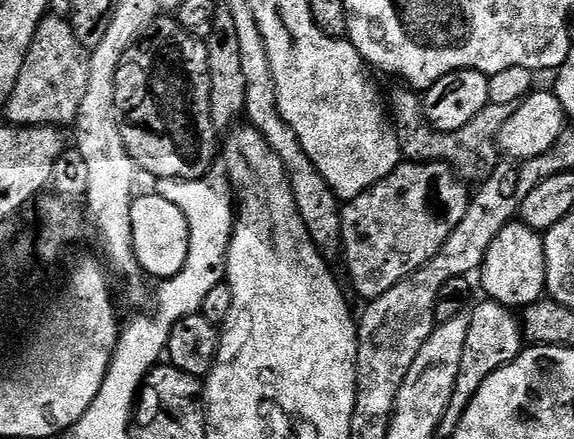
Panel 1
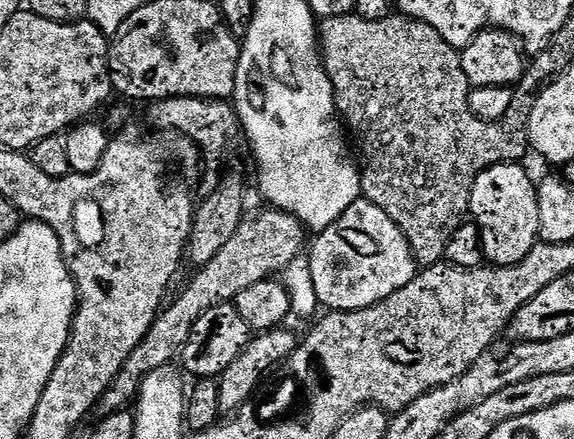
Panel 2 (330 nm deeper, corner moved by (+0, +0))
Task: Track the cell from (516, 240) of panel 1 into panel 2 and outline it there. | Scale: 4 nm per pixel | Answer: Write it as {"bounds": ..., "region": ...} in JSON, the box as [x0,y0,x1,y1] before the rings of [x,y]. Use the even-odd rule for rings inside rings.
{"bounds":[470,163,540,266],"region":[[[523,163],[495,164],[486,169],[472,187],[470,216],[480,228],[484,258],[489,265],[514,266],[534,250],[540,240],[537,181],[528,177]]]}

